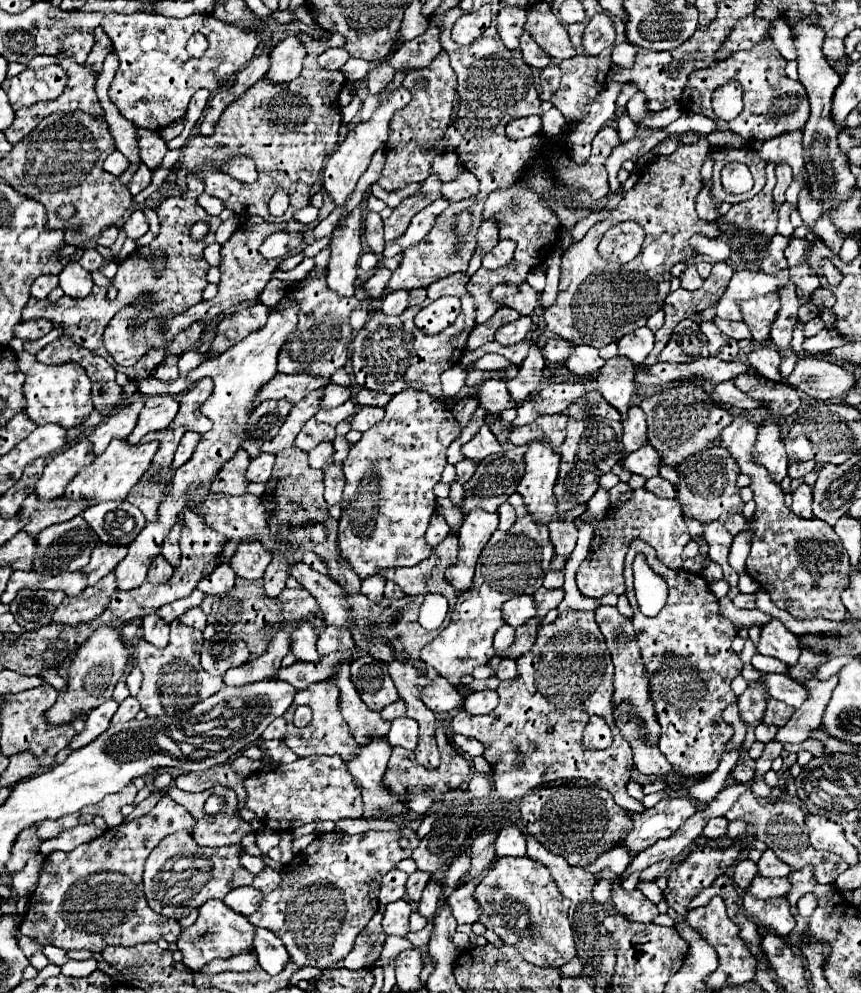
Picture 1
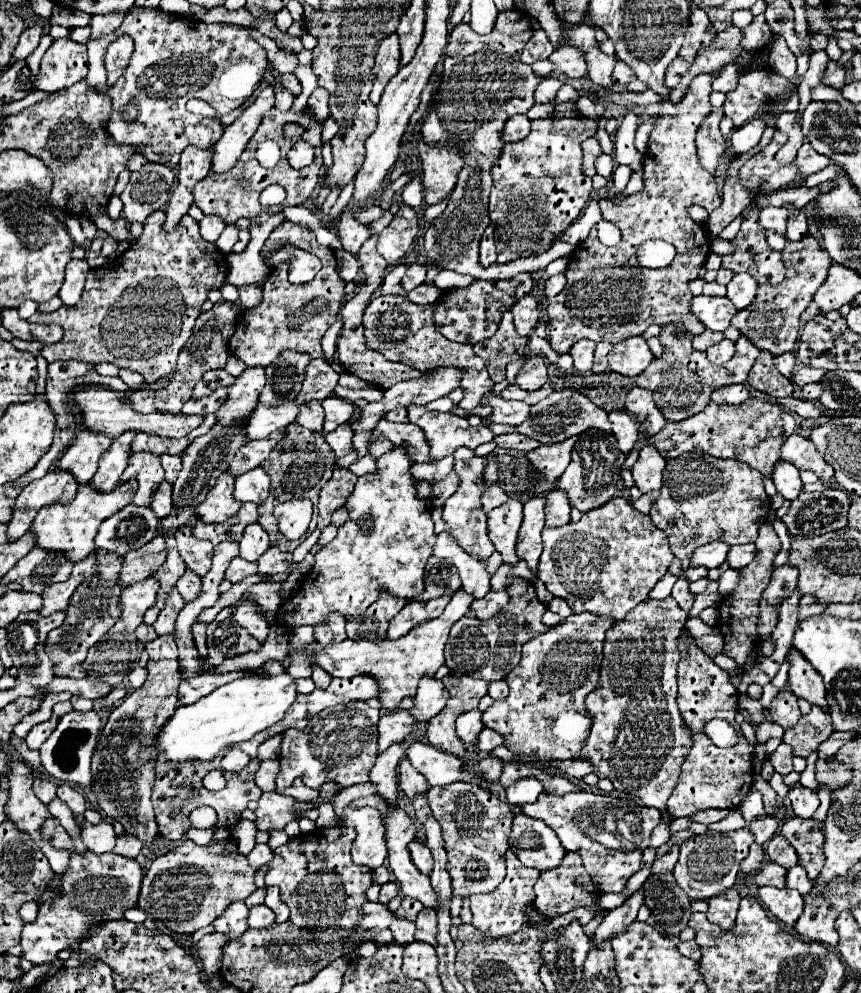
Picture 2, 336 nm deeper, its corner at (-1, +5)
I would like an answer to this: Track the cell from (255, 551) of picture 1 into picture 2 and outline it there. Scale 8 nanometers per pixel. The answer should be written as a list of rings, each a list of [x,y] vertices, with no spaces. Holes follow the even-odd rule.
[[[255,522],[245,528],[239,546],[241,546],[241,558],[245,558],[249,562],[257,562],[259,556],[271,546],[271,542],[269,542],[267,532]]]

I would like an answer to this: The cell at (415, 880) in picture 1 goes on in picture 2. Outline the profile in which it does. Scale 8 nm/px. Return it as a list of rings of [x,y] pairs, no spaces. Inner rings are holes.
[[[423,908],[421,914],[415,920],[417,932],[415,938],[421,942],[427,942],[431,946],[437,946],[437,914],[429,908]]]

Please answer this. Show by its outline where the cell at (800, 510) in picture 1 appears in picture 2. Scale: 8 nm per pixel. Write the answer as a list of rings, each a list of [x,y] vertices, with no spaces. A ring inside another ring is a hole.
[[[779,460],[775,464],[775,470],[773,470],[773,482],[777,486],[777,492],[785,498],[785,500],[795,500],[795,496],[801,492],[803,484],[801,484],[801,478],[799,478],[799,470],[785,462],[785,460]]]

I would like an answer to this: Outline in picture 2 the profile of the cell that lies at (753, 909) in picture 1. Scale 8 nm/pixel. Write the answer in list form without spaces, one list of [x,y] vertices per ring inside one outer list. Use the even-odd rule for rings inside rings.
[[[763,886],[759,888],[759,902],[783,924],[791,926],[797,922],[797,918],[803,912],[803,896],[797,890],[789,888],[773,888],[773,886]]]

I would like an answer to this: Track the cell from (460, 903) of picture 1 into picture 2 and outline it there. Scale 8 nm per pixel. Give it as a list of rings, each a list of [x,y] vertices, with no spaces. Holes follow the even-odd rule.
[[[507,850],[505,860],[507,860],[505,880],[489,894],[473,894],[471,896],[473,926],[489,938],[507,938],[507,936],[519,932],[527,924],[527,908],[533,906],[533,902],[535,902],[533,886],[539,878],[539,870],[525,868],[511,850]]]

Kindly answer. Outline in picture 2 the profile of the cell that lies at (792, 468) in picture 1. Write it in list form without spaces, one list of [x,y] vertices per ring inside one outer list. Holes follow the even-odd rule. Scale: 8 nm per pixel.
[[[791,434],[781,446],[781,458],[797,466],[799,470],[815,472],[823,482],[833,478],[833,468],[825,462],[825,458],[817,452],[813,442],[801,434]]]

